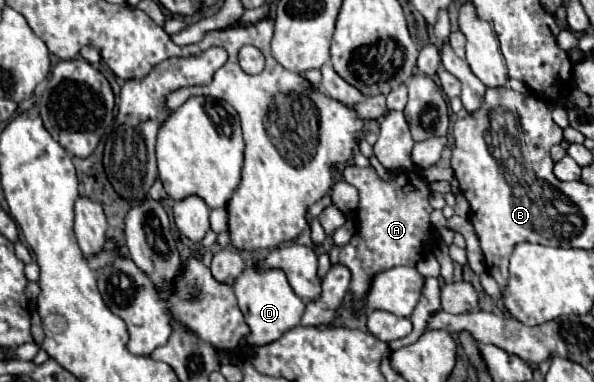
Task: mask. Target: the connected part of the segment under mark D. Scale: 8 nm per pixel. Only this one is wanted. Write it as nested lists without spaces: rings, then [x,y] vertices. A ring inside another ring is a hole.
[[[245,267],[243,273],[235,279],[233,285],[239,309],[245,317],[245,323],[249,325],[249,335],[245,337],[247,345],[267,345],[277,341],[283,333],[289,329],[297,327],[301,321],[301,315],[305,311],[305,303],[295,295],[291,285],[287,283],[285,273],[279,269],[269,269],[269,271],[257,271],[255,267]]]

